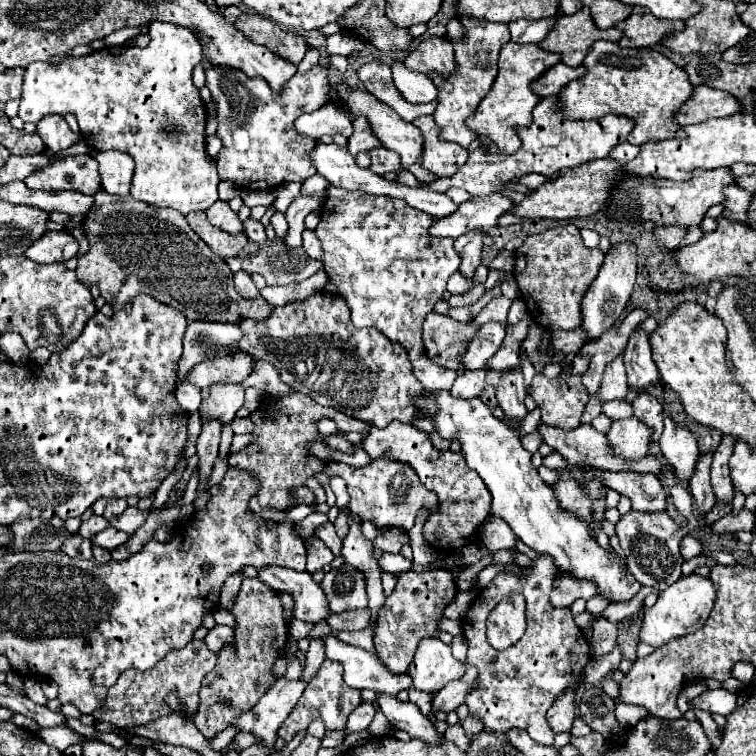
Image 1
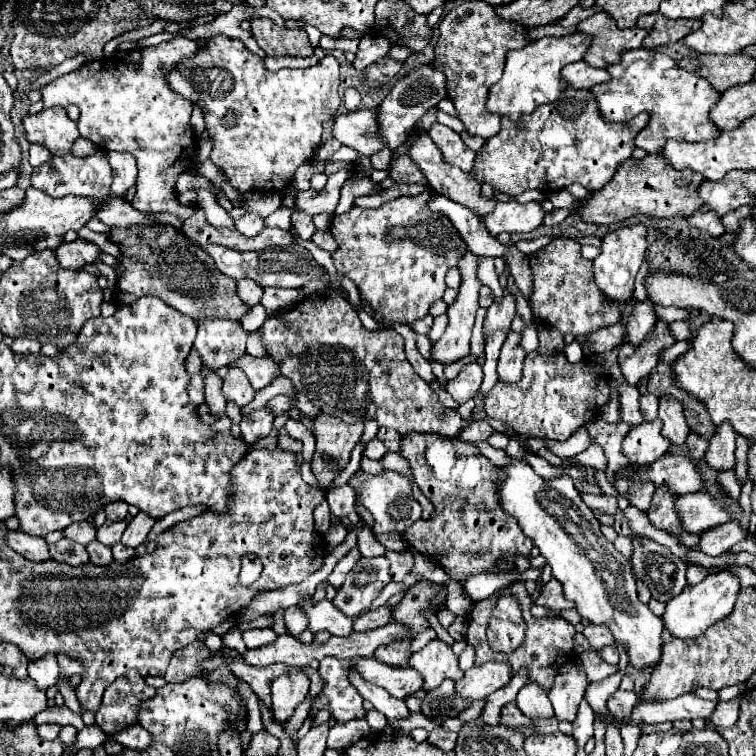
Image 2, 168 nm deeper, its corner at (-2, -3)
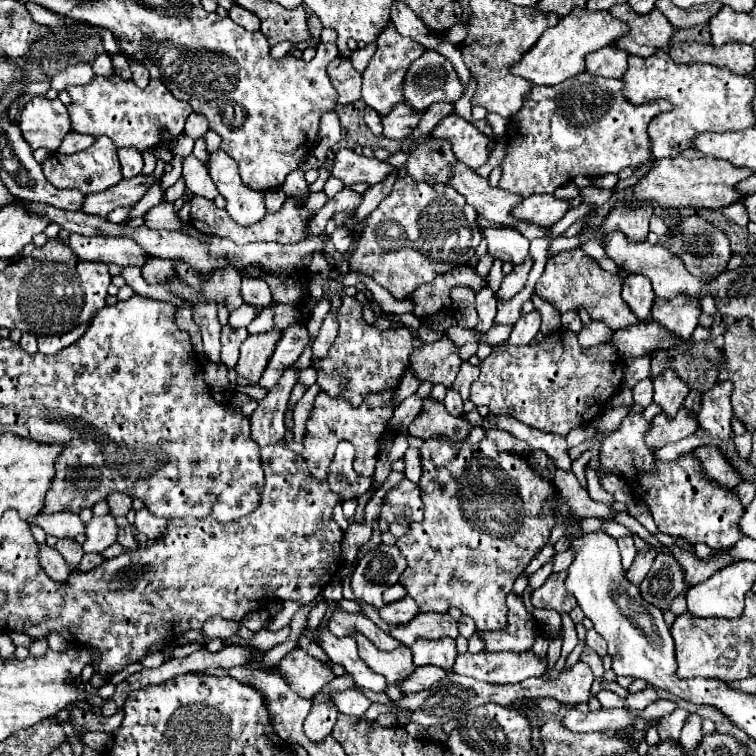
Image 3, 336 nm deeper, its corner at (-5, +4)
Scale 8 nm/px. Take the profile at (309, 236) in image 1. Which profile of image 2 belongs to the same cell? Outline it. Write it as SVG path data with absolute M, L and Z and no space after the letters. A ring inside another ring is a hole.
M317 229L317 231L313 233L311 241L313 241L315 245L319 245L321 249L325 249L325 251L335 251L335 249L337 249L337 243L335 243L335 239L331 237L329 231L319 231L319 229Z

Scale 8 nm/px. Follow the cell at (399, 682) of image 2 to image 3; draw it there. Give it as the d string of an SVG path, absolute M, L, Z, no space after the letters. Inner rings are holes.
M424 666L424 668L416 668L416 672L412 676L408 676L408 680L400 682L398 688L402 692L422 692L426 688L430 688L432 684L440 682L448 672L444 672L442 668L432 668L432 666Z

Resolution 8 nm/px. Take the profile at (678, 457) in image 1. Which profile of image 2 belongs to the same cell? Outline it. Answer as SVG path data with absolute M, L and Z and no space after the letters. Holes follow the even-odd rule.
M661 397L659 399L659 419L663 421L663 435L671 441L671 445L683 447L689 437L689 427L683 417L681 401L673 397Z

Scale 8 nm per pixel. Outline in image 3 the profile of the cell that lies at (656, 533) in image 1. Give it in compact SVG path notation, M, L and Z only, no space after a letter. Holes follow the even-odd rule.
M658 554L648 576L642 580L640 596L660 610L666 610L672 600L686 590L684 572L672 554Z

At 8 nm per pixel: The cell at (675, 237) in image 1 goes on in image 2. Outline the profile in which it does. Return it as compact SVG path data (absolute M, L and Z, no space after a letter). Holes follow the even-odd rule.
M695 211L693 215L687 217L687 223L689 223L691 227L697 227L699 231L707 231L707 233L713 235L713 237L725 233L725 229L723 229L719 217L717 217L715 213L711 213L711 211Z

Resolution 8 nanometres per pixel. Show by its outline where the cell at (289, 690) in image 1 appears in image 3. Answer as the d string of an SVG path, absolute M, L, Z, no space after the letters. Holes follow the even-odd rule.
M294 648L282 658L280 674L288 682L288 686L302 698L312 698L334 678L330 666L322 664L302 648Z

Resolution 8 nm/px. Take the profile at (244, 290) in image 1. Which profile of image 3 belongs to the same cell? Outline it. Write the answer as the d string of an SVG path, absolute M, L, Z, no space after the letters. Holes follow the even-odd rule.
M244 278L242 280L242 298L252 306L268 306L272 302L270 288L260 278Z

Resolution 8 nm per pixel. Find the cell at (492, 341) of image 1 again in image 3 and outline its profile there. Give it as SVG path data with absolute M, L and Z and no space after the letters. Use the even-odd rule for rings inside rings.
M528 256L528 260L524 260L524 264L514 266L514 270L504 278L504 282L502 282L502 286L500 286L500 292L498 292L498 298L508 300L508 298L512 298L514 294L518 294L518 292L526 286L528 272L530 272L532 264L534 264L534 258Z

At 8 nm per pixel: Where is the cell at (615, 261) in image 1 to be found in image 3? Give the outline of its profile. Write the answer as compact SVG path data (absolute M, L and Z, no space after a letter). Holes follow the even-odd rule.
M618 200L602 224L602 232L622 230L628 240L642 242L648 234L648 220L652 216L650 204L628 206L624 200Z

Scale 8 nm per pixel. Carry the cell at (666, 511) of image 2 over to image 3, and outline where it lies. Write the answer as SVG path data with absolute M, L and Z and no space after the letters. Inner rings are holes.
M628 414L602 444L600 470L596 472L598 478L602 472L624 478L632 488L634 498L646 502L662 534L686 538L690 542L704 542L712 550L732 548L732 544L744 536L738 528L740 516L744 514L744 506L740 504L738 496L732 490L704 478L700 460L696 460L692 452L686 452L672 462L658 460L654 456L654 448L648 448L644 442L648 428L650 422L642 414Z

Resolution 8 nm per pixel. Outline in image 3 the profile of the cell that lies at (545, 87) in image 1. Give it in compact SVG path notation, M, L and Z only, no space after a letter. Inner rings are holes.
M606 46L586 56L586 70L594 76L620 78L628 70L626 58L628 54L624 50L618 50L616 46Z

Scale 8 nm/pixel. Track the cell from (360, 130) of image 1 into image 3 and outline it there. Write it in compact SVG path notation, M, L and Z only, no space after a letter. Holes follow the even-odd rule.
M426 50L408 70L404 82L406 104L424 110L434 102L458 102L464 92L448 58L436 50Z

